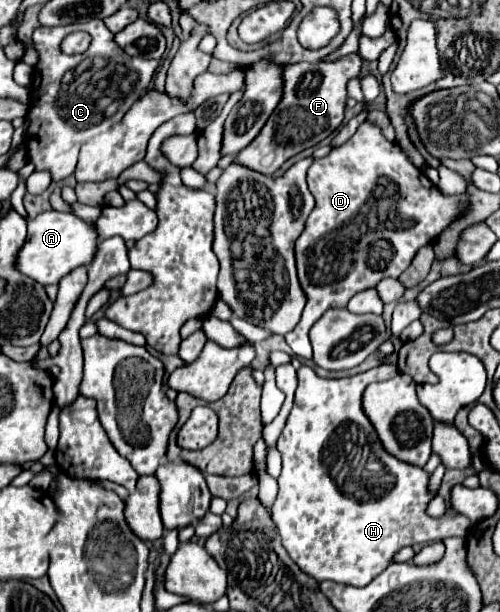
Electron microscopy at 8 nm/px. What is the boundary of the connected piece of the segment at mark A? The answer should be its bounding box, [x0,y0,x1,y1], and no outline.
[17,210,99,284]

